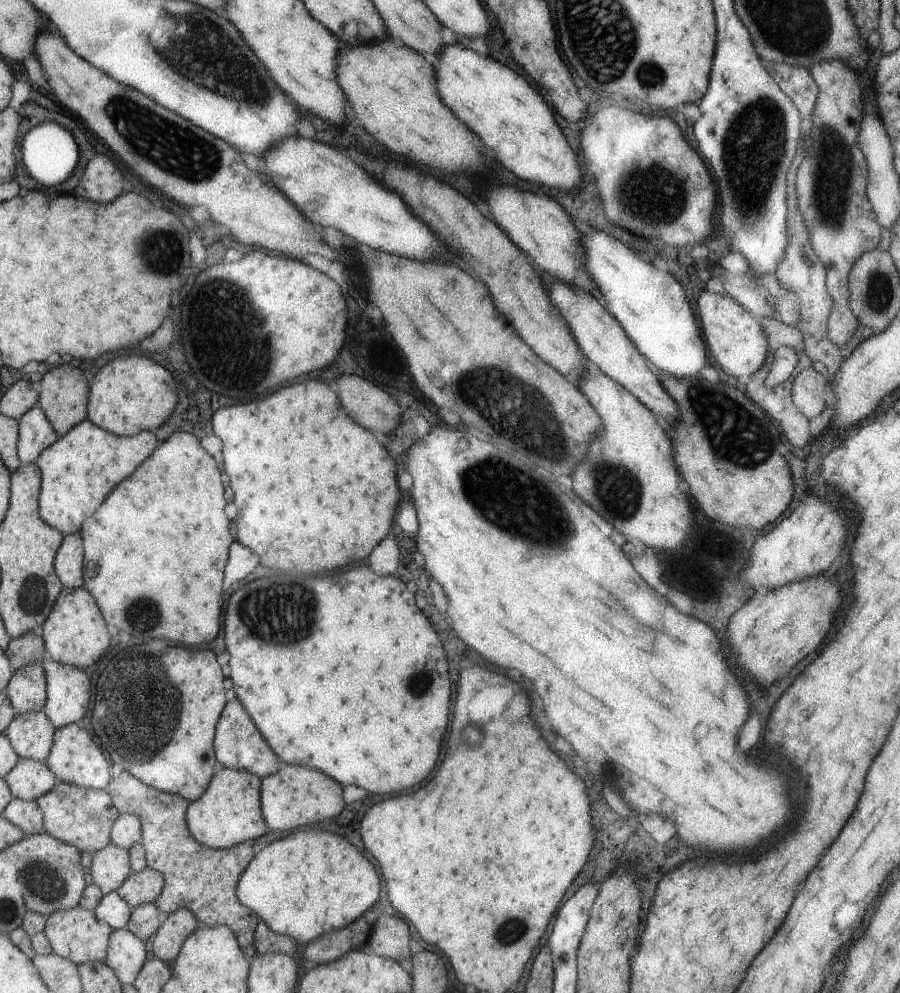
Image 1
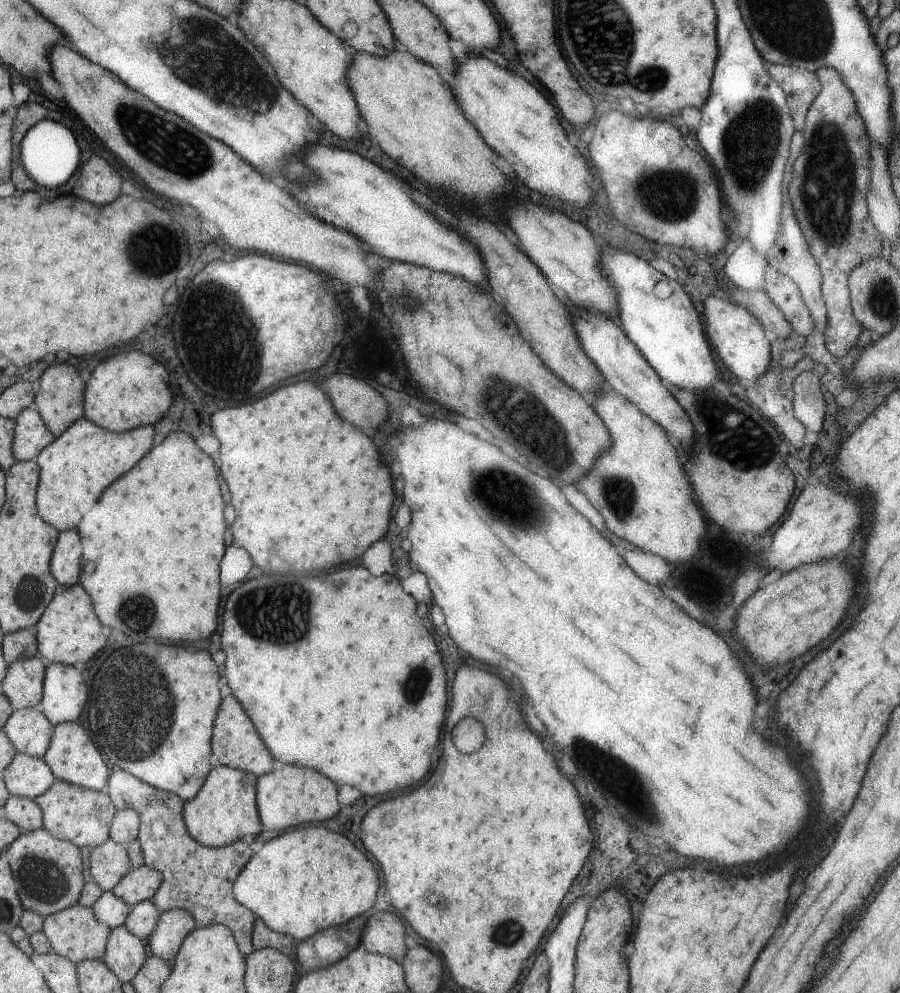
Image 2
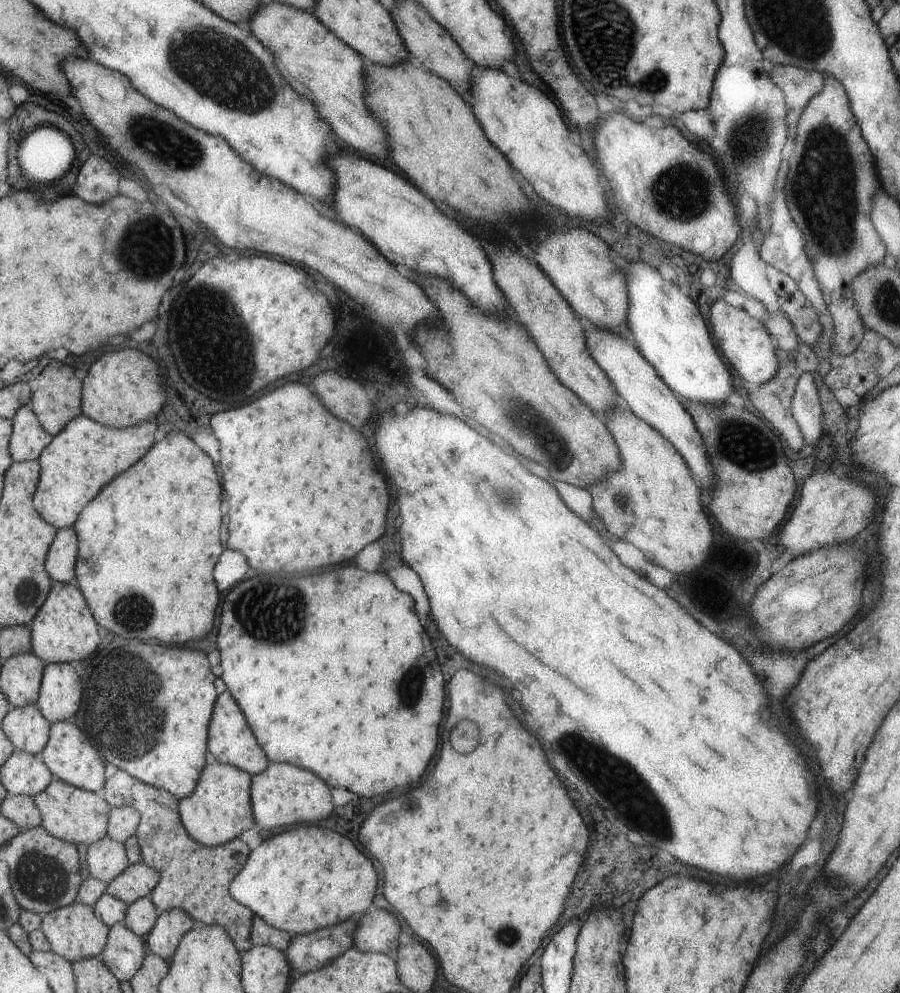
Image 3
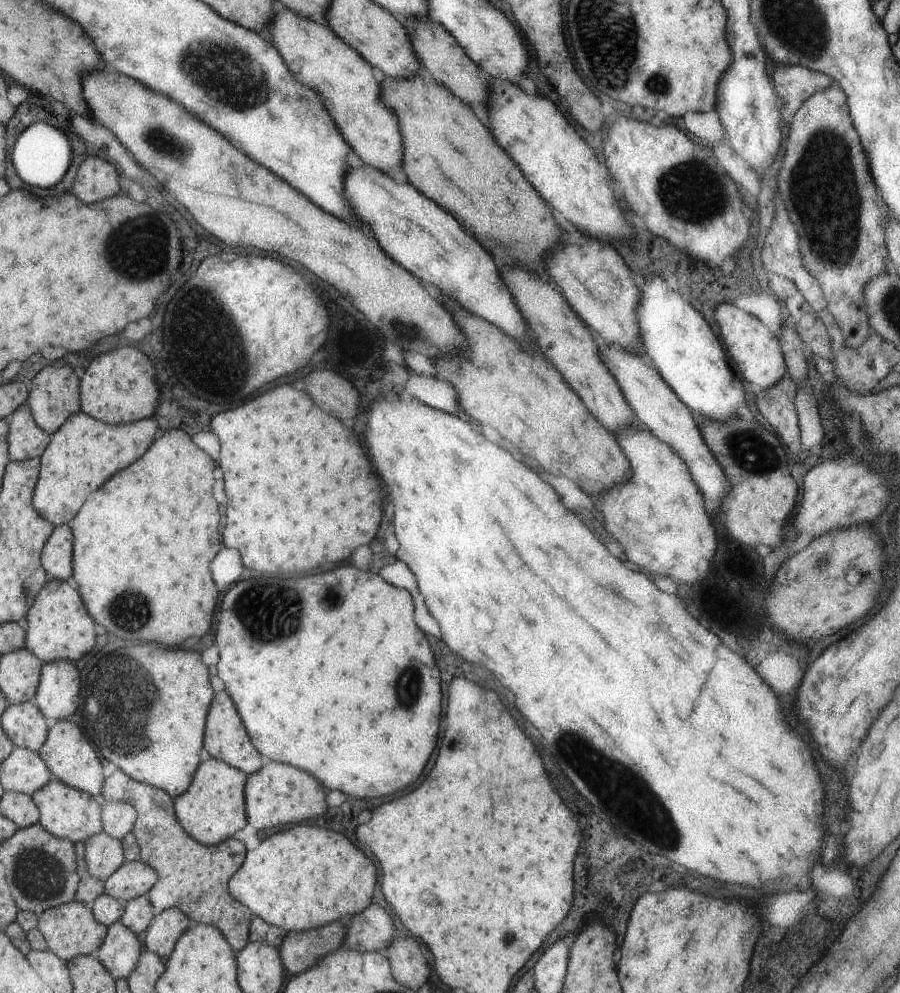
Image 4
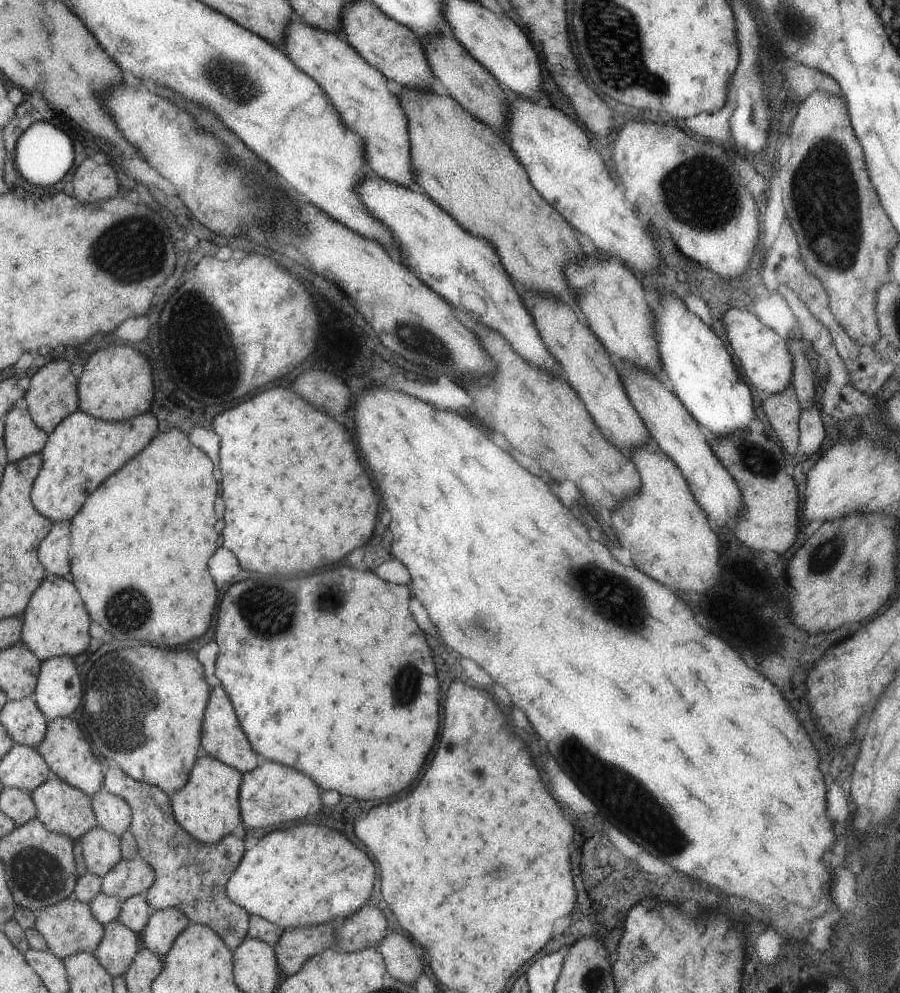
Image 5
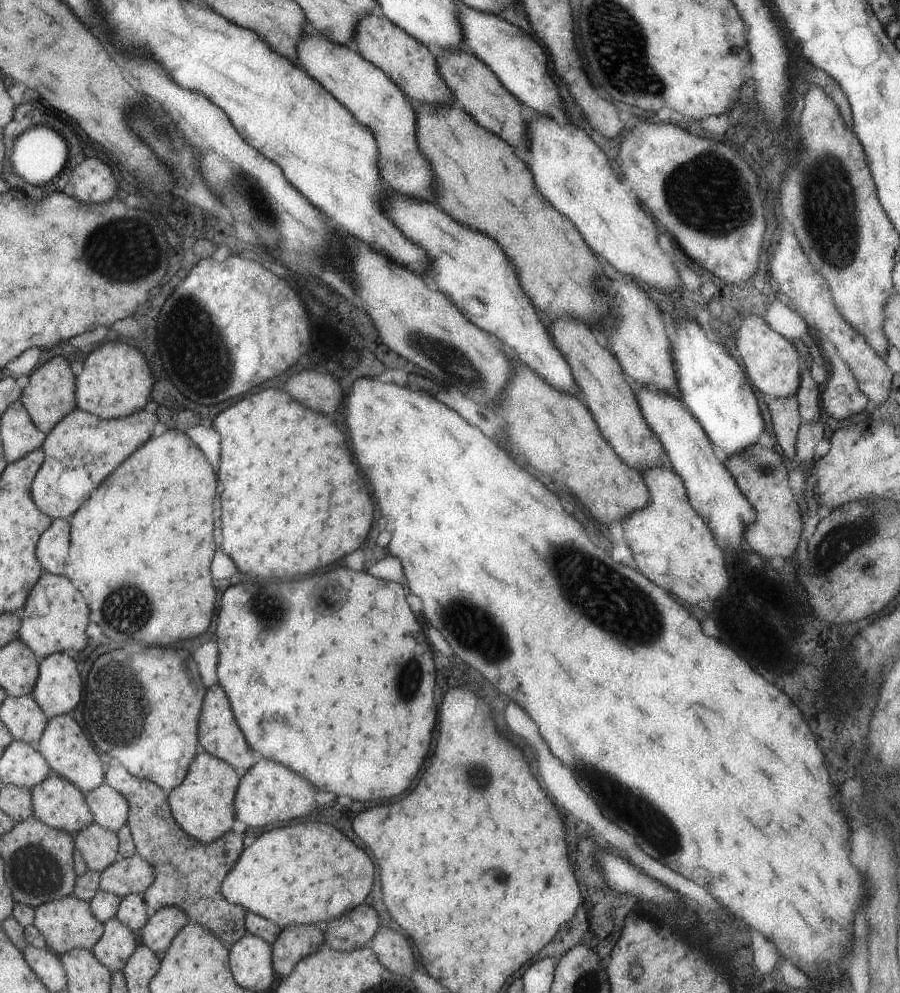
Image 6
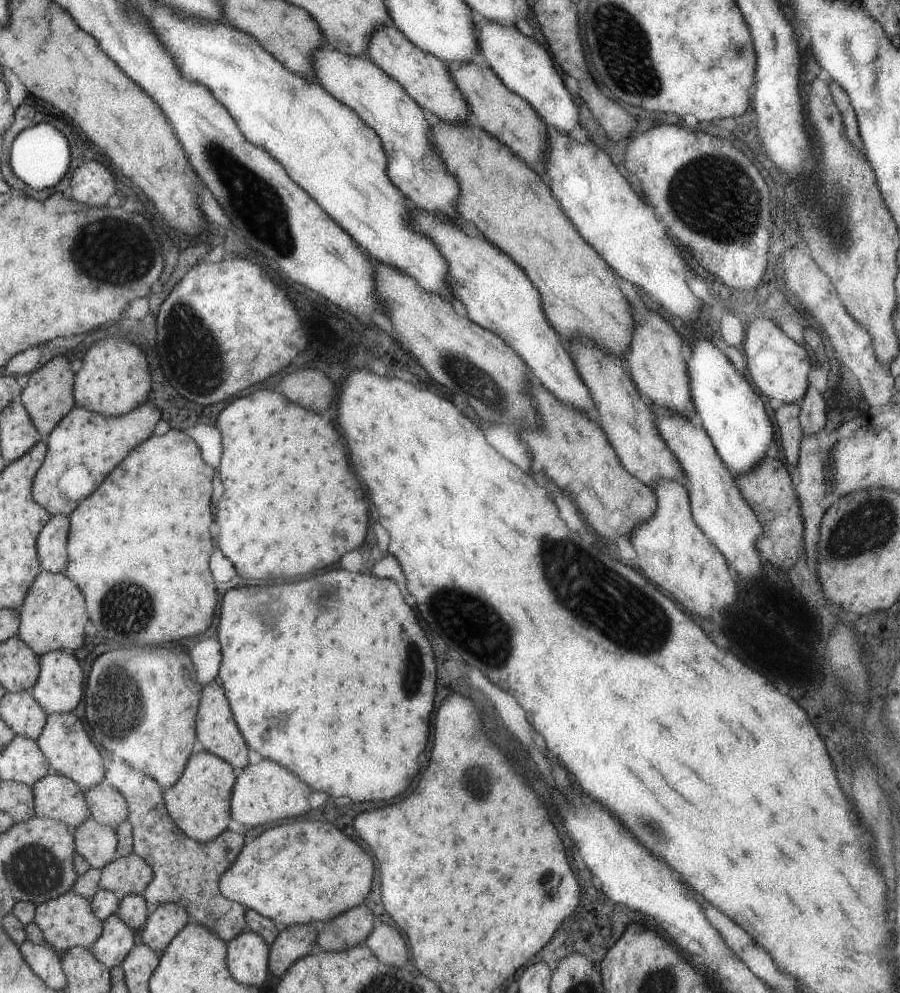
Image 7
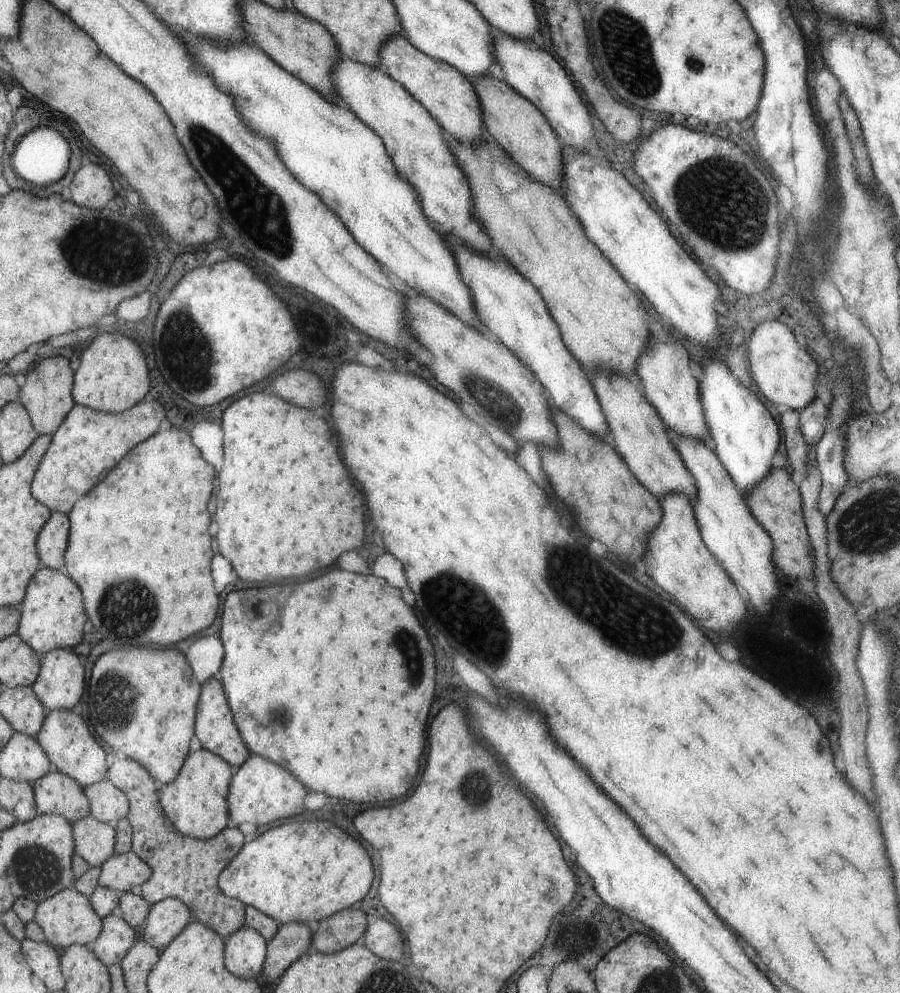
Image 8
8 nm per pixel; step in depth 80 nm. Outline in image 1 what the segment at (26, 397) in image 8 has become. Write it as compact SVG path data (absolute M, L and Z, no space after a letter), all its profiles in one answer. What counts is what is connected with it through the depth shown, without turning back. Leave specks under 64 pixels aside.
M55 364L55 368L47 371L39 381L38 404L44 412L52 429L63 436L71 427L87 419L86 404L88 401L89 383L81 370L75 370L71 366Z

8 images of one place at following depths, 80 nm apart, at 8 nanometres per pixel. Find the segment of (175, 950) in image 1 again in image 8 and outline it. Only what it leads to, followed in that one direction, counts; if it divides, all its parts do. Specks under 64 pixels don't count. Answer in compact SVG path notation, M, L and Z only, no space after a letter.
M164 898L150 906L141 938L149 946L162 950L191 920L189 909L183 902Z

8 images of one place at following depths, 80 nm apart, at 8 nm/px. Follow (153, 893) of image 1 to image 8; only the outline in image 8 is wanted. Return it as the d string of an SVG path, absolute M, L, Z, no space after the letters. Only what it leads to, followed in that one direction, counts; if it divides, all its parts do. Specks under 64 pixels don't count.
M133 851L112 855L99 867L99 887L107 887L120 893L136 891L152 873L151 868Z

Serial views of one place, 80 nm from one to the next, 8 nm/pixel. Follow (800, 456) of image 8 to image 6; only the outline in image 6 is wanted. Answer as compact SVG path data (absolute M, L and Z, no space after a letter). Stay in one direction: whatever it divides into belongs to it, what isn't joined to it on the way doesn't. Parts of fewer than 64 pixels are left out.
M790 394L784 400L776 401L770 406L769 418L777 444L790 462L796 460L796 434L802 421L798 413L796 394Z

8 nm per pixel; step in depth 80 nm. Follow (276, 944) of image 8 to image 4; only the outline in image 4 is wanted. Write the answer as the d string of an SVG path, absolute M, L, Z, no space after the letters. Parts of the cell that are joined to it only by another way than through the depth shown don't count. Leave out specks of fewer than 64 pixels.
M345 921L301 931L286 932L277 952L285 973L297 975L317 964L319 958L343 946Z

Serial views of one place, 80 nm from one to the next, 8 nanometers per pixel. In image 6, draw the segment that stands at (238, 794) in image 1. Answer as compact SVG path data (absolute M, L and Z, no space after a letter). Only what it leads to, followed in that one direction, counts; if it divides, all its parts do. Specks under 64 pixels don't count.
M208 752L196 754L185 778L167 792L168 805L174 821L189 835L207 844L231 831L234 817L234 796L240 772Z

